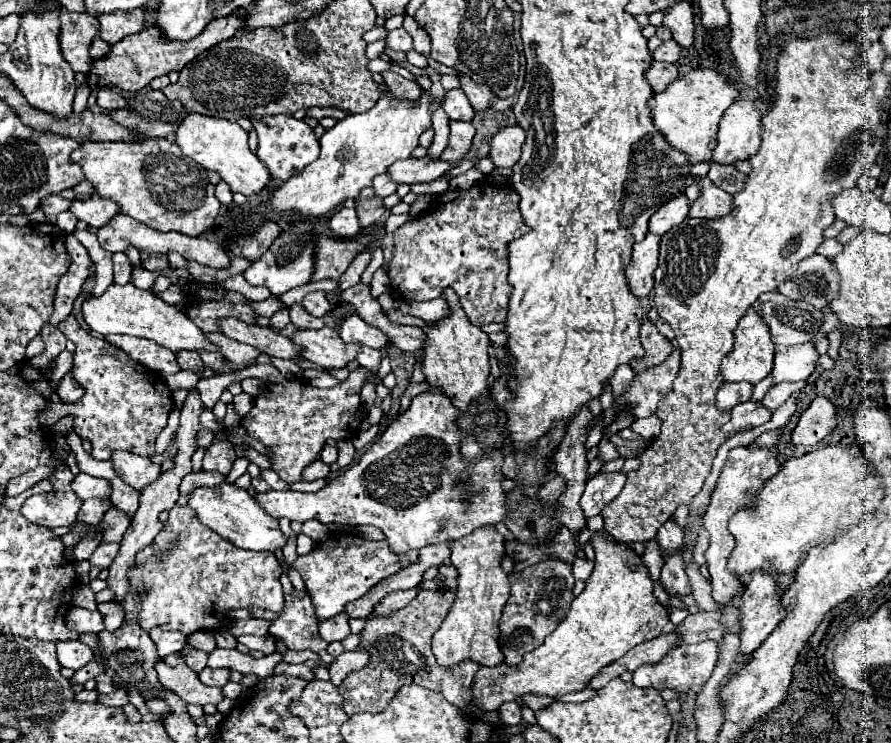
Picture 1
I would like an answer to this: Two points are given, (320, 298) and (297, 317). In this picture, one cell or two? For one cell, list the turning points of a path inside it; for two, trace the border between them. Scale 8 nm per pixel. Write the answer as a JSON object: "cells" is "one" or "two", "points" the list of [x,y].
{"cells":"two","points":[[301,304],[302,307],[304,307],[304,309],[306,309],[306,311],[310,313],[310,315],[313,315],[314,317],[323,318]]}

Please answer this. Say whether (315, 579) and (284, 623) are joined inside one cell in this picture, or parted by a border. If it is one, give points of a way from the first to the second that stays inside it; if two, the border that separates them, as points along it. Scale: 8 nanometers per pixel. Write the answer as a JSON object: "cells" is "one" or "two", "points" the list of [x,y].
{"cells":"two","points":[[306,589],[307,592],[310,594],[311,600],[313,601],[316,615],[318,616],[318,619],[321,622]]}

